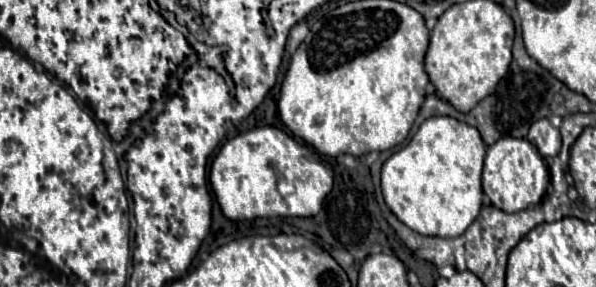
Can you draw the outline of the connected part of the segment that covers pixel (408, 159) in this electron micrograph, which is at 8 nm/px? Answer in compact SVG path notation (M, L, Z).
M431 117L421 123L411 141L393 153L381 169L381 189L387 207L397 215L401 223L411 227L415 233L429 237L459 237L479 215L483 189L481 171L487 145L483 143L479 131L453 117Z

